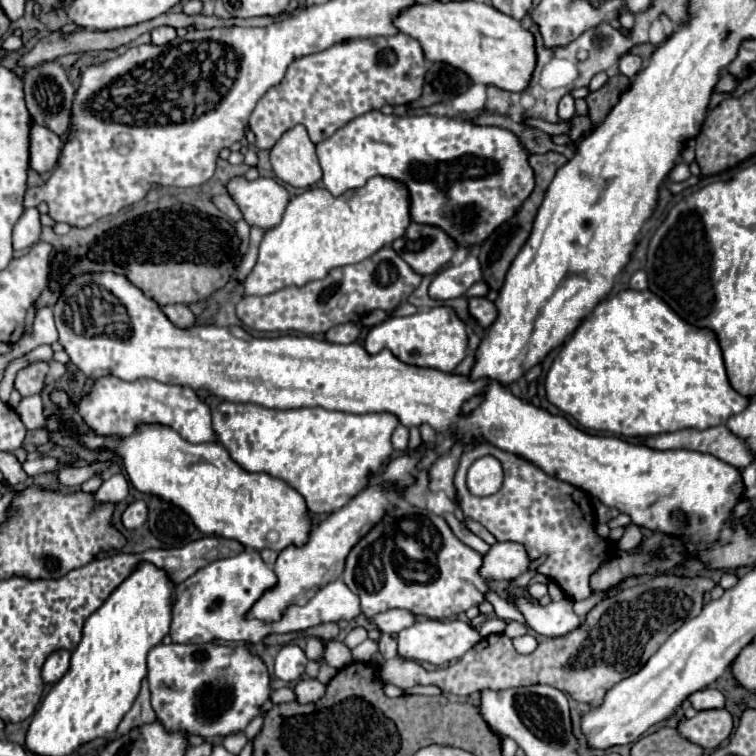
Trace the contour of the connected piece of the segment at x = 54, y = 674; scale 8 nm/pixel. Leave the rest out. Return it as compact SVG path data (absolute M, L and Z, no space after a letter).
M57 650L53 652L45 664L43 664L43 680L49 684L55 684L67 670L69 670L69 662L71 662L71 652L69 650Z

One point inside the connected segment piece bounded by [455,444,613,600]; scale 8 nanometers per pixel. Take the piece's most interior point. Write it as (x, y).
(554, 518)

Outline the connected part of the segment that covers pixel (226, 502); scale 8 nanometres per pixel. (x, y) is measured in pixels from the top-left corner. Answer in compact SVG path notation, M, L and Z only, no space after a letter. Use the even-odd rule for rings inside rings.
M63 412L47 416L43 430L73 438L93 452L109 450L117 454L133 488L179 506L207 536L231 538L253 550L271 548L275 552L289 544L299 546L307 542L311 516L303 496L281 478L273 478L265 472L245 472L231 460L229 452L219 442L191 444L173 428L161 424L141 424L131 436L101 436L83 422L77 424L75 420L65 418ZM271 530L277 532L277 542L267 540Z

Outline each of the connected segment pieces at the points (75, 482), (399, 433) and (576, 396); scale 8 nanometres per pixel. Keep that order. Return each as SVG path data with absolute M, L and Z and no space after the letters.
M91 464L91 466L85 466L85 468L61 468L61 470L57 470L57 480L63 486L77 488L85 480L93 478L103 468L107 468L107 464Z
M399 424L399 426L395 428L395 432L393 432L391 442L393 442L393 448L395 448L397 452L407 450L407 442L409 442L409 430L407 430L405 426L401 426L401 424Z
M621 290L613 298L599 302L553 360L545 376L545 394L551 404L573 416L583 428L607 430L623 438L655 436L683 428L705 430L725 424L729 416L747 406L747 398L739 396L727 380L715 334L689 326L649 290Z

